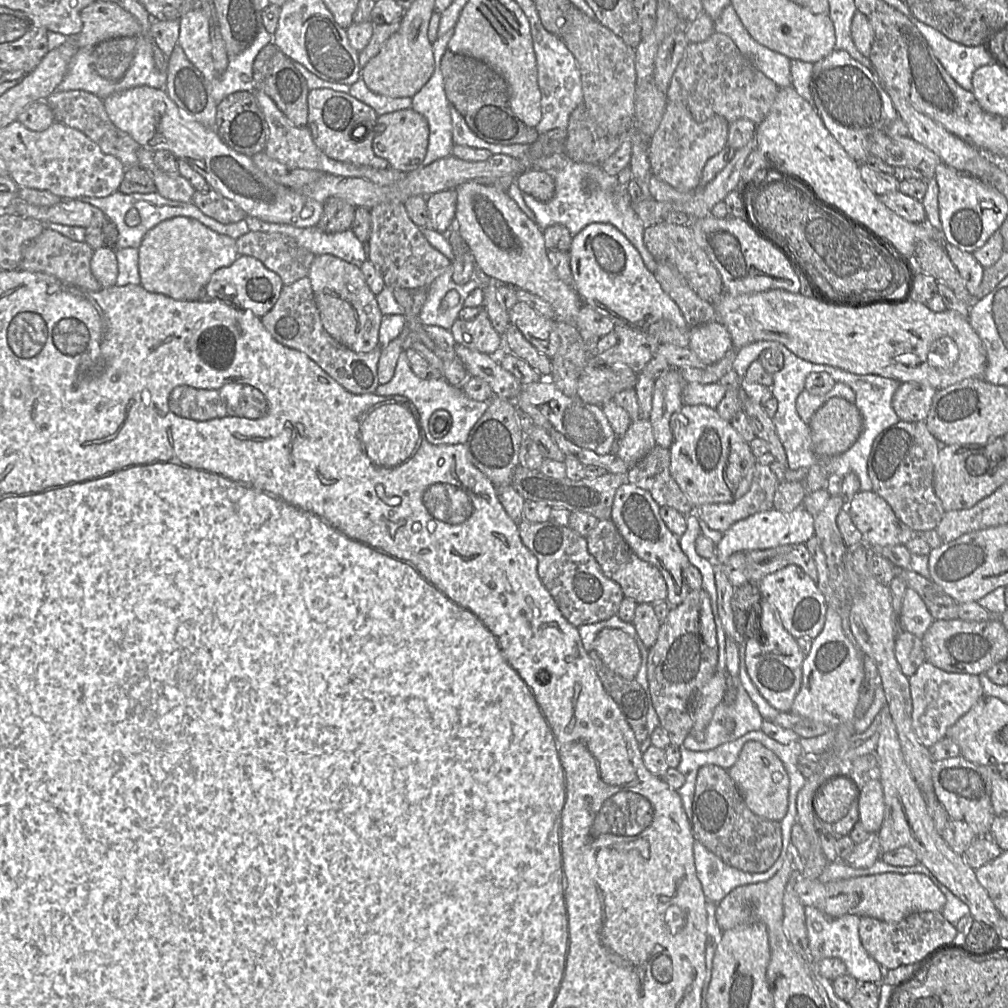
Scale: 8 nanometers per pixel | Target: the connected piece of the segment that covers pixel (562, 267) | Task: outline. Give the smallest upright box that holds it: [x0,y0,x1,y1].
[543,224,573,283]

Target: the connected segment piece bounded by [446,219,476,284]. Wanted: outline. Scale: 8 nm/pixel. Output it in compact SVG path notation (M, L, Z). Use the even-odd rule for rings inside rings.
M454 219L446 236L454 254L454 259L451 261L452 280L456 284L465 284L473 276L476 263L468 245L461 237Z

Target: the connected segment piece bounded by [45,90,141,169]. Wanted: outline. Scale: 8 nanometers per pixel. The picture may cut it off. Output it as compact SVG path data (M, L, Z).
M83 90L55 91L45 102L52 110L56 122L83 132L100 147L103 153L120 160L126 169L138 167L137 152L141 146L129 134L114 125L101 98Z

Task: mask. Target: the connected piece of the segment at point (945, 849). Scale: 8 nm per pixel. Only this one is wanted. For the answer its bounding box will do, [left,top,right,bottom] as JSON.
[874,705,1001,926]

